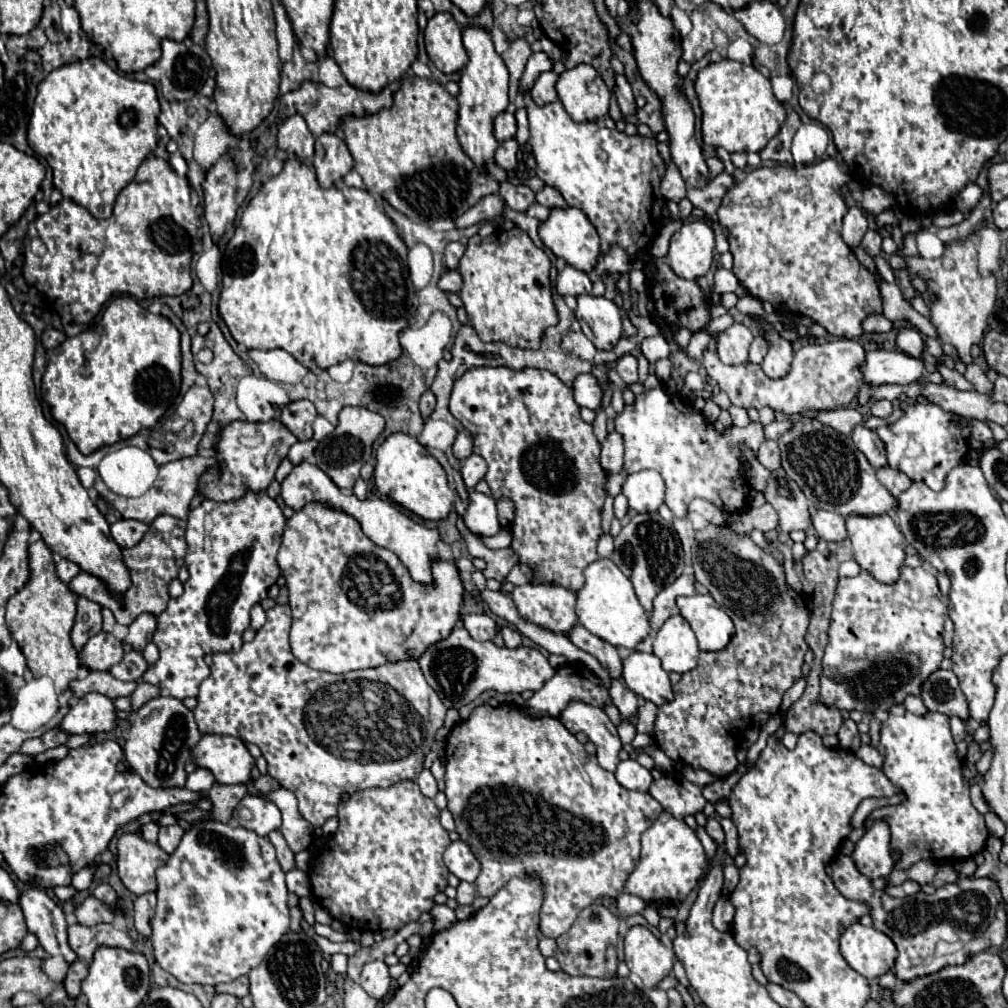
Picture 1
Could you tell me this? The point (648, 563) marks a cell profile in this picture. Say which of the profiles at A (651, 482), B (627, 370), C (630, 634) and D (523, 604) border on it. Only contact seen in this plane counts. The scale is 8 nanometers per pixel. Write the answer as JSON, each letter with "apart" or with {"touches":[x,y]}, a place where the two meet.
{"A":{"touches":[643,512]},"B":"apart","C":{"touches":[632,585]},"D":"apart"}

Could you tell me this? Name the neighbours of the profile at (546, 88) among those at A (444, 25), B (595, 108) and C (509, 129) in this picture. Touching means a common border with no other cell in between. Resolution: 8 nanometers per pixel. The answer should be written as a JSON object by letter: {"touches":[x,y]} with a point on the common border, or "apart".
{"A":"apart","B":{"touches":[556,89]},"C":"apart"}

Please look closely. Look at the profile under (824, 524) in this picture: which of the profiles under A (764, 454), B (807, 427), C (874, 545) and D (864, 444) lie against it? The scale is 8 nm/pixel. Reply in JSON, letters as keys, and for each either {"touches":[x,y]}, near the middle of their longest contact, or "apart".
{"A":"apart","B":{"touches":[831,510]},"C":{"touches":[846,528]},"D":"apart"}

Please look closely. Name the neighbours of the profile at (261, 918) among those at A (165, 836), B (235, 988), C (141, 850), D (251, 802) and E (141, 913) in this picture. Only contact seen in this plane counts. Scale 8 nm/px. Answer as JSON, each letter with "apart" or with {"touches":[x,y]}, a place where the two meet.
{"A":{"touches":[178,843]},"B":{"touches":[231,980]},"C":{"touches":[157,870]},"D":{"touches":[251,830]},"E":{"touches":[153,914]}}

